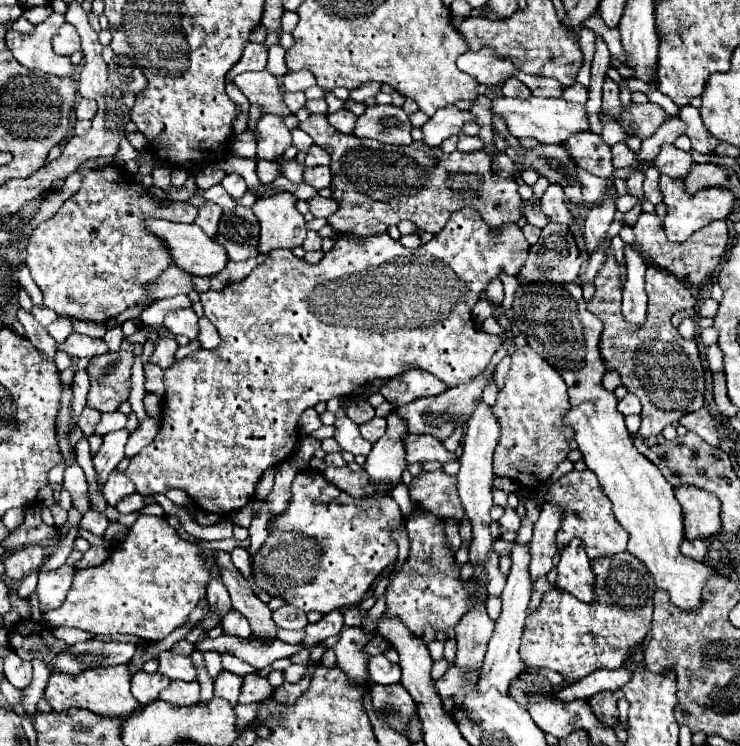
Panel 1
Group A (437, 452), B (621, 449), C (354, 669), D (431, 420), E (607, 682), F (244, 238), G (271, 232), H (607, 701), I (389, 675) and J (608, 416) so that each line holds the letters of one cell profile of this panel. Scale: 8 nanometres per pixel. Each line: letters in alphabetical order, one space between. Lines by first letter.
A
B J
C
D
E
F
G
H
I

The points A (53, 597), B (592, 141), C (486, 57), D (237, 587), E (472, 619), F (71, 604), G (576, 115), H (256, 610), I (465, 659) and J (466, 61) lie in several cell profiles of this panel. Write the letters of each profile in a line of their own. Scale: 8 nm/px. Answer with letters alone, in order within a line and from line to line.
A
B
C J
D H
E I
F
G

